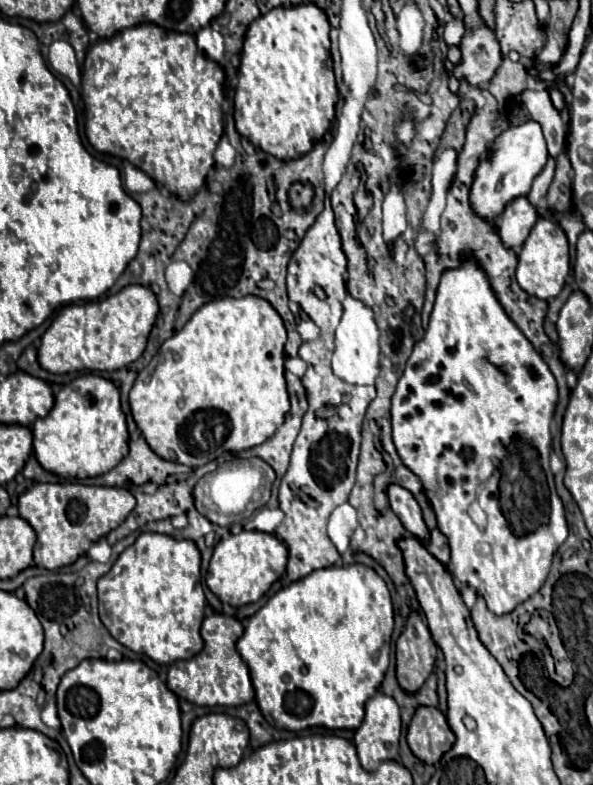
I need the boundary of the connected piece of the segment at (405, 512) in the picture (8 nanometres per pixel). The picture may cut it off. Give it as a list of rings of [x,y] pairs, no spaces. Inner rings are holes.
[[[391,483],[387,487],[387,497],[389,497],[391,509],[397,513],[403,527],[427,547],[429,545],[429,529],[421,517],[421,509],[419,509],[415,497],[407,489],[403,489],[401,485],[395,485],[395,483]]]

